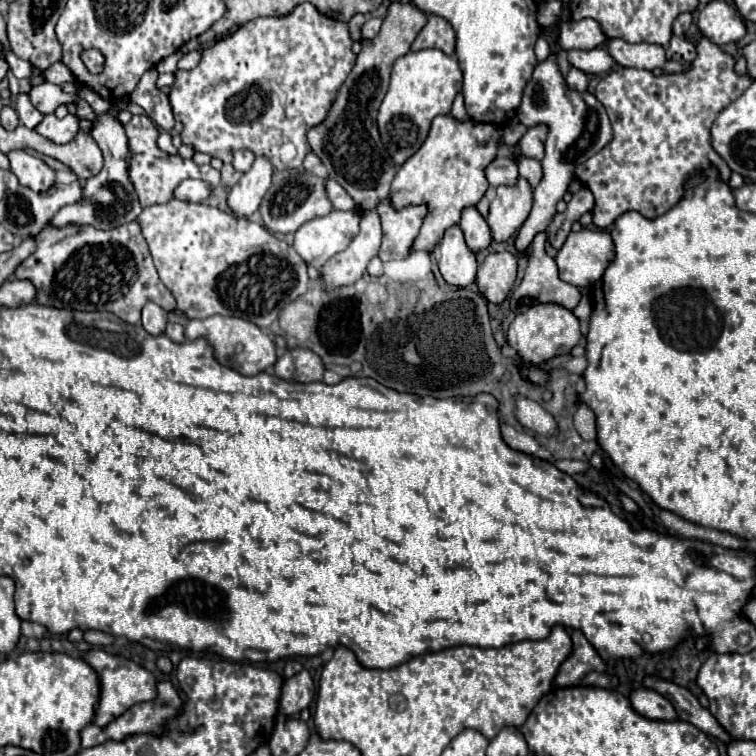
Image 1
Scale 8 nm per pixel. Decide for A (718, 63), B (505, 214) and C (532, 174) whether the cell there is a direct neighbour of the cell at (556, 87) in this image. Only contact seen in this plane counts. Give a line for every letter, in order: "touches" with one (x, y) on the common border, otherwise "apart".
A: touches (610, 126)
B: touches (528, 213)
C: touches (541, 174)

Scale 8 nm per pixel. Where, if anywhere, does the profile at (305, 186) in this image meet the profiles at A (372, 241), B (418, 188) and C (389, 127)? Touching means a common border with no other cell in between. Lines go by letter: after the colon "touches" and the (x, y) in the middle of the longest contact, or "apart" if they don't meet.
A: apart
B: apart
C: apart

